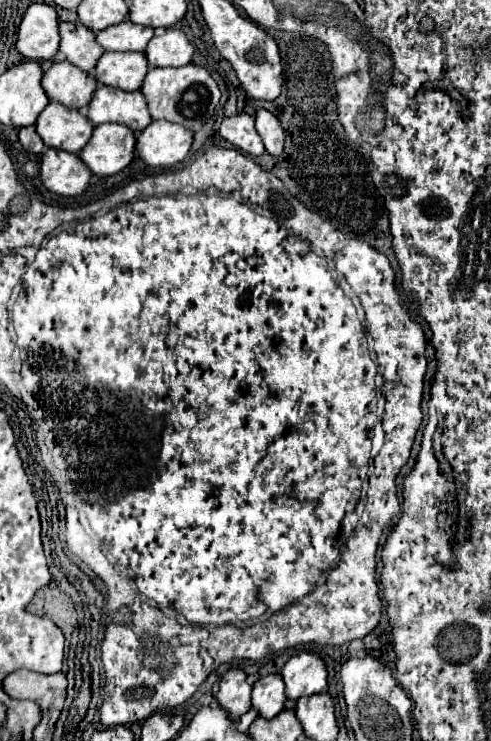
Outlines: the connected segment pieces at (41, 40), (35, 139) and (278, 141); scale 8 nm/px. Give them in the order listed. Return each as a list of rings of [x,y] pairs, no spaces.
[[[34,3],[28,7],[18,29],[18,51],[34,61],[52,59],[58,51],[58,15],[54,7]]]
[[[30,125],[30,127],[22,127],[18,131],[18,137],[20,137],[20,143],[22,147],[28,151],[28,153],[34,153],[34,155],[40,155],[44,151],[44,143],[40,139],[40,135],[36,133],[36,127]]]
[[[260,109],[256,113],[256,129],[264,141],[264,147],[266,151],[272,155],[272,157],[280,157],[282,151],[284,151],[284,129],[280,125],[280,121],[266,109]]]

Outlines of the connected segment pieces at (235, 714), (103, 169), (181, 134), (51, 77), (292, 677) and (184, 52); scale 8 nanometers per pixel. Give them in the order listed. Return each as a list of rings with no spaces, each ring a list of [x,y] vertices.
[[[232,667],[220,679],[218,703],[226,707],[232,719],[236,721],[240,715],[244,715],[252,707],[250,691],[252,691],[252,685],[246,683],[246,673],[238,667]]]
[[[102,123],[94,127],[90,143],[80,151],[80,159],[92,173],[108,177],[122,171],[134,159],[134,131],[122,123]]]
[[[152,121],[138,135],[138,155],[150,167],[170,167],[180,163],[194,141],[194,133],[170,121]]]
[[[60,61],[44,73],[42,87],[46,89],[50,101],[58,101],[84,113],[98,87],[98,81],[92,73],[86,73],[68,61]]]
[[[300,651],[292,655],[282,667],[282,679],[286,683],[286,697],[300,699],[302,695],[314,695],[326,689],[326,665],[310,651]]]
[[[166,29],[162,35],[154,35],[146,47],[150,67],[180,67],[188,65],[194,47],[190,45],[182,29]]]

